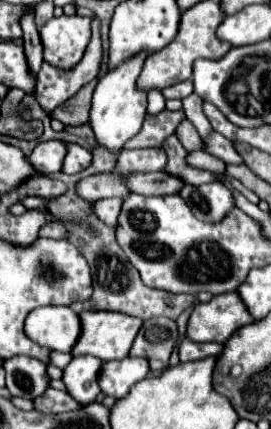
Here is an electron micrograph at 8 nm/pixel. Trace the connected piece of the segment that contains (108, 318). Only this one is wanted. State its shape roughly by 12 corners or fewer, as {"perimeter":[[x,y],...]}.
{"perimeter":[[83,311],[71,355],[125,359],[143,323],[115,311]]}

